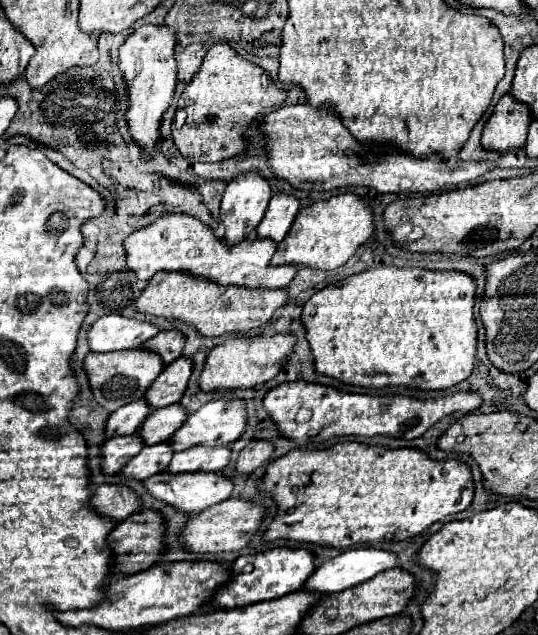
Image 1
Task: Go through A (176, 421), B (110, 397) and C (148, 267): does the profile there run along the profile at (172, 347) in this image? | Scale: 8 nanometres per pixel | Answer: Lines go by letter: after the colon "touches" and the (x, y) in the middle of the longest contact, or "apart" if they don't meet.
A: apart
B: touches (155, 352)
C: apart

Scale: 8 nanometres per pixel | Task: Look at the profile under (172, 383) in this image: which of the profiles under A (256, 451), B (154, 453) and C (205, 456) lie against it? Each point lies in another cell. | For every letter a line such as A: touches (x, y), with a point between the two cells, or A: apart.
A: apart
B: apart
C: apart

